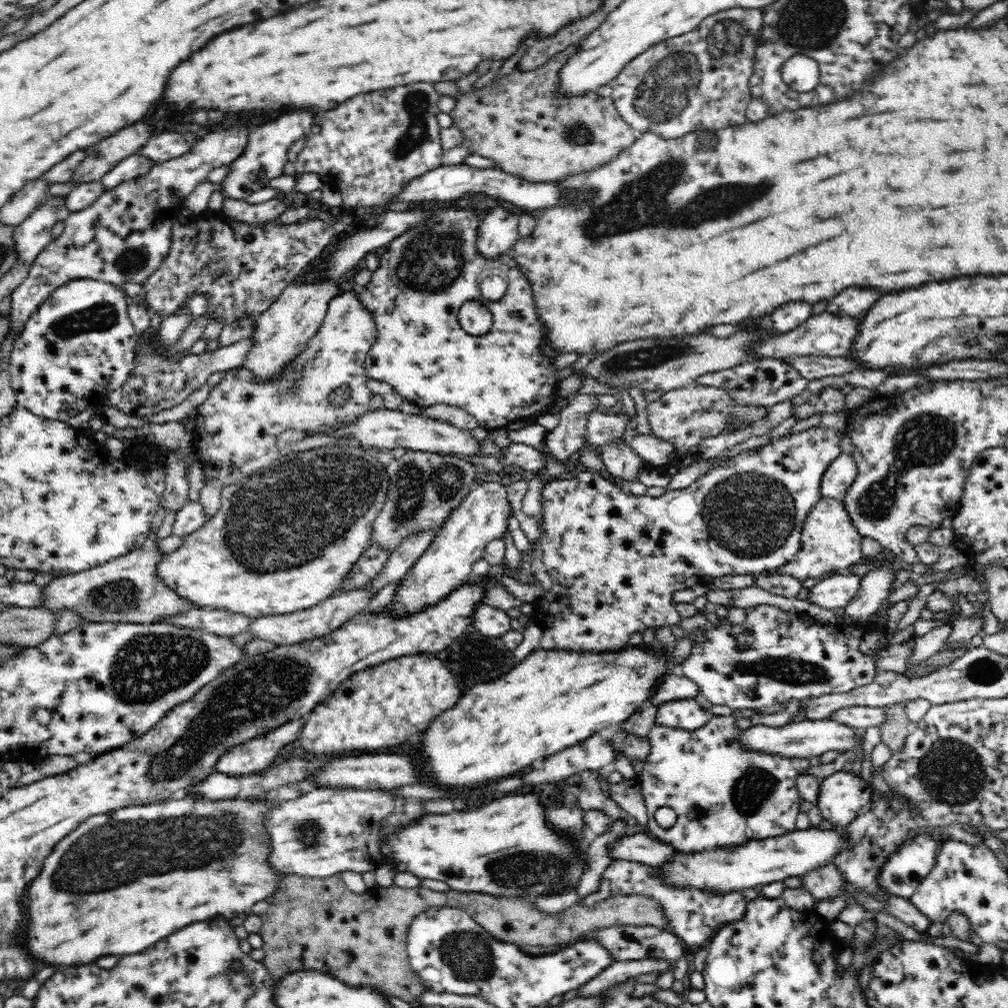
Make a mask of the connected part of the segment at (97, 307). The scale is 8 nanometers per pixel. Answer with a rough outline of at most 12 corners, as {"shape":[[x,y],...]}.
{"shape":[[68,280],[10,359],[17,404],[67,421],[130,378],[122,287]]}

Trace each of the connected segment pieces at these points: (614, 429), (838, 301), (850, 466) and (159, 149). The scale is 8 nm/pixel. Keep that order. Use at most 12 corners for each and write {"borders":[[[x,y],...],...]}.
{"borders":[[[596,409],[587,419],[586,446],[600,452],[623,438],[630,416]],[[844,288],[828,301],[834,314],[865,316],[881,290]],[[851,455],[835,459],[822,480],[821,493],[843,501],[858,476]],[[178,131],[150,137],[139,153],[155,164],[176,159],[192,143]]]}

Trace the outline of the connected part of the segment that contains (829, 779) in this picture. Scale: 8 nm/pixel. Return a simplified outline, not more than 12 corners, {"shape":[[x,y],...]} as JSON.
{"shape":[[850,771],[820,780],[817,807],[836,828],[872,804],[873,787]]}

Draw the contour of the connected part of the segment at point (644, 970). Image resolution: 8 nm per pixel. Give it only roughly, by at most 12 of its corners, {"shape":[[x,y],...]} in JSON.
{"shape":[[664,959],[616,961],[583,985],[580,997],[600,995],[641,974],[674,968]]}

